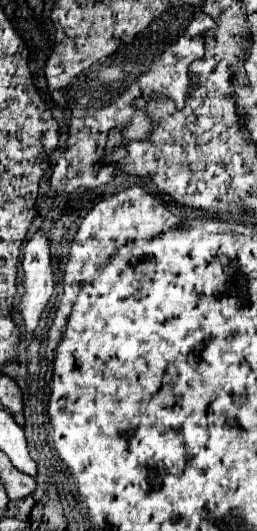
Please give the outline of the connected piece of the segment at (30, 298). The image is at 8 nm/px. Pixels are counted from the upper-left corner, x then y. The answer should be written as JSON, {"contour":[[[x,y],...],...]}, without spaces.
{"contour":[[[36,231],[32,239],[24,247],[24,297],[20,301],[20,315],[26,323],[26,331],[32,333],[38,325],[38,319],[42,315],[42,309],[46,307],[50,295],[52,295],[52,255],[50,255],[50,243],[48,235],[44,231]]]}

